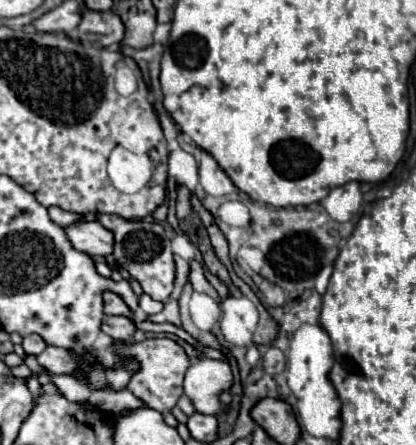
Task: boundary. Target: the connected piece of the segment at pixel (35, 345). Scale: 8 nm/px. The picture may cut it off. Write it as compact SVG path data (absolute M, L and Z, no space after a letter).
M27 335L27 337L23 339L23 349L25 349L29 355L39 355L45 347L47 347L47 343L45 343L39 335Z

